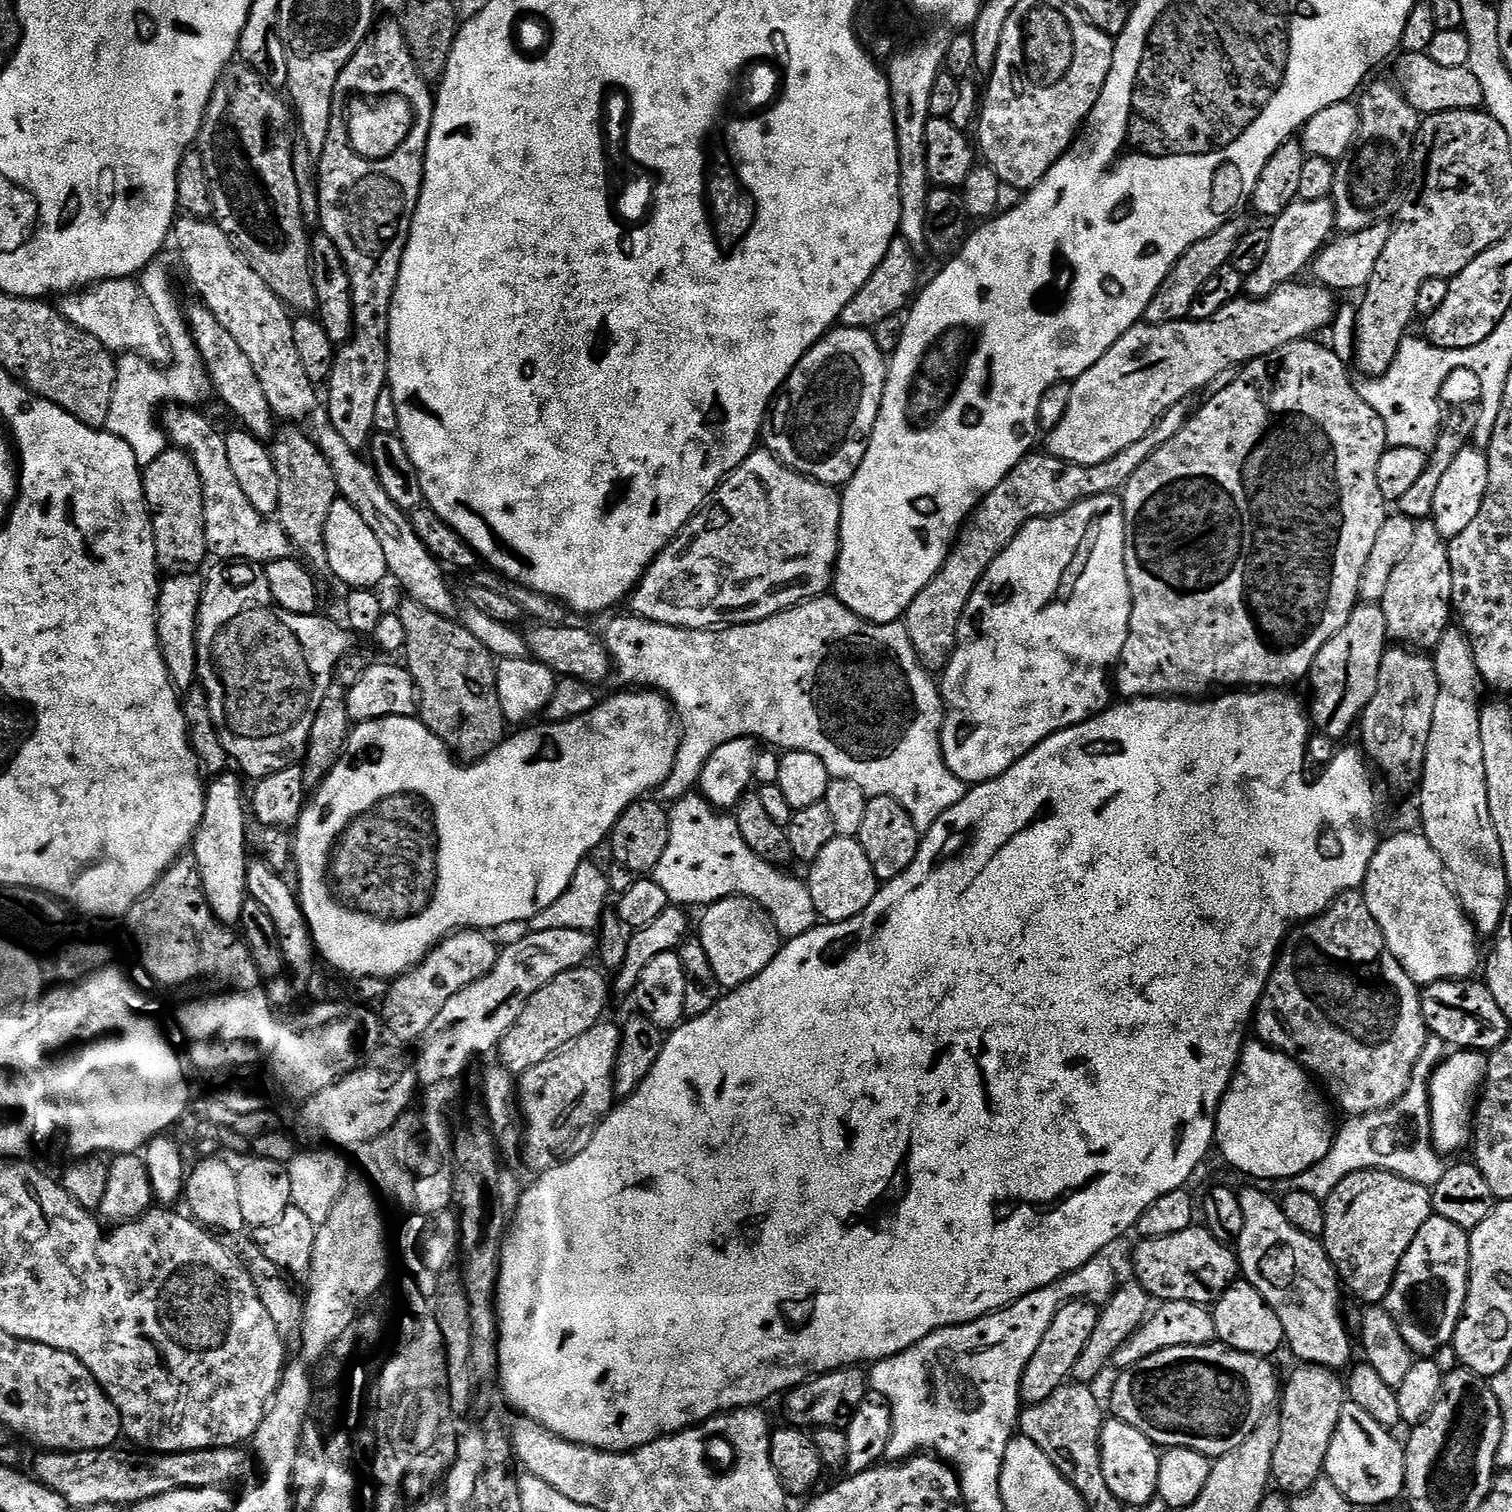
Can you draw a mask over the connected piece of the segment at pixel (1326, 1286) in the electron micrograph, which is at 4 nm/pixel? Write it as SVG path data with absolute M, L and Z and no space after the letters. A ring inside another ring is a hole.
M1256 1188L1239 1189L1238 1195L1242 1202L1242 1234L1236 1239L1234 1251L1240 1261L1240 1270L1243 1279L1247 1283L1254 1285L1258 1290L1258 1294L1262 1294L1262 1298L1266 1298L1268 1305L1274 1310L1274 1314L1278 1314L1278 1322L1282 1322L1282 1330L1284 1331L1284 1338L1287 1347L1292 1347L1292 1352L1297 1356L1297 1361L1305 1364L1316 1364L1324 1368L1341 1370L1340 1368L1347 1369L1353 1363L1352 1360L1352 1344L1354 1348L1354 1336L1344 1329L1344 1316L1340 1313L1340 1292L1342 1293L1342 1285L1340 1277L1336 1275L1336 1267L1330 1262L1330 1258L1326 1254L1323 1243L1315 1236L1307 1236L1302 1234L1302 1230L1298 1230L1294 1226L1290 1226L1290 1222L1286 1222L1286 1214L1280 1208L1279 1203L1274 1199L1271 1200L1264 1192L1259 1192Z

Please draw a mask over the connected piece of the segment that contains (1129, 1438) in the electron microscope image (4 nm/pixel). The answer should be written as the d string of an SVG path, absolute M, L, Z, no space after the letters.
M1115 1418L1105 1419L1104 1429L1100 1432L1102 1470L1106 1474L1106 1486L1110 1486L1110 1494L1114 1494L1121 1504L1138 1510L1143 1504L1157 1499L1161 1455L1158 1445L1146 1438L1142 1430Z

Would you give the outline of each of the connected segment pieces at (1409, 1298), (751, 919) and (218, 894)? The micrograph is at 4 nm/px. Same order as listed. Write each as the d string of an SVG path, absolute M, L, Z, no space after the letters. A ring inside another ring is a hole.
M1433 1214L1427 1222L1422 1226L1422 1230L1418 1230L1418 1234L1414 1238L1414 1242L1410 1242L1410 1250L1406 1250L1406 1254L1402 1258L1402 1262L1398 1266L1396 1275L1392 1277L1392 1285L1388 1291L1388 1297L1384 1299L1382 1307L1387 1310L1394 1322L1398 1326L1398 1330L1402 1334L1402 1338L1406 1342L1406 1346L1420 1358L1432 1358L1445 1347L1446 1349L1451 1345L1454 1334L1456 1333L1456 1327L1460 1321L1460 1316L1464 1313L1464 1303L1468 1297L1468 1259L1470 1258L1470 1246L1468 1245L1469 1233L1465 1229L1454 1226L1454 1222L1446 1222L1446 1218Z
M731 896L709 905L703 912L698 939L721 987L731 990L745 984L760 974L780 952L781 934L772 916L756 900Z
M225 770L211 777L204 794L204 813L196 834L191 841L191 855L200 870L202 886L212 913L229 926L239 925L244 901L249 899L248 883L248 836L244 833L244 812L246 816L246 788L231 770Z

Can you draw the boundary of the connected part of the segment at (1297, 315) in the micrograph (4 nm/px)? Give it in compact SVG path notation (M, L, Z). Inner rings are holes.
M1300 283L1278 286L1269 296L1233 299L1208 320L1189 318L1165 324L1141 322L1122 334L1122 338L1118 338L1118 342L1114 342L1114 346L1110 346L1110 350L1106 350L1106 354L1102 354L1102 358L1090 366L1090 370L1071 381L1070 406L1066 406L1062 420L1047 433L1047 455L1087 468L1098 466L1098 462L1106 462L1114 458L1114 454L1122 454L1122 450L1146 438L1146 434L1162 418L1162 414L1170 410L1170 406L1185 403L1189 399L1187 396L1199 393L1207 384L1214 382L1222 370L1239 369L1247 365L1249 360L1257 360L1295 340L1315 337L1315 332L1323 328L1325 331L1336 319L1337 297L1331 288L1325 288L1323 284Z

